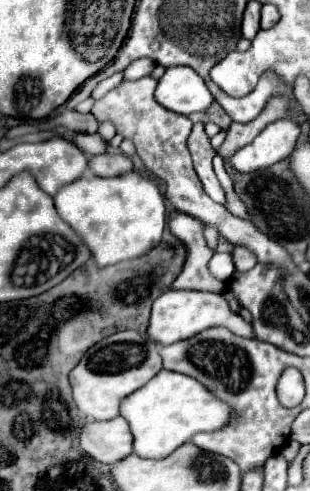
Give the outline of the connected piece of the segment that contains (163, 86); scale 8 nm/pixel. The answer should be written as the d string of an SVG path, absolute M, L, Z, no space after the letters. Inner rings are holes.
M171 66L165 70L157 82L155 100L163 108L185 116L193 112L205 112L213 102L201 76L187 66Z

